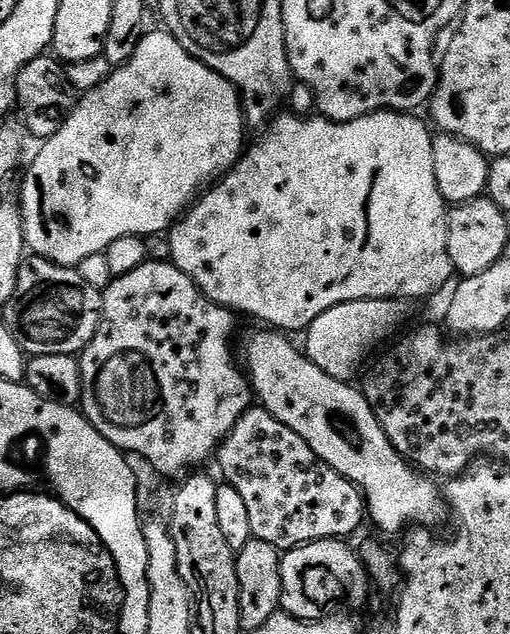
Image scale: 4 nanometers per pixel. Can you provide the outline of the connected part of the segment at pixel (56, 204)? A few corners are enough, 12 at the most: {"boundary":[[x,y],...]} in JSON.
{"boundary":[[169,31],[75,102],[22,179],[77,268],[169,232],[244,154],[238,89]]}

